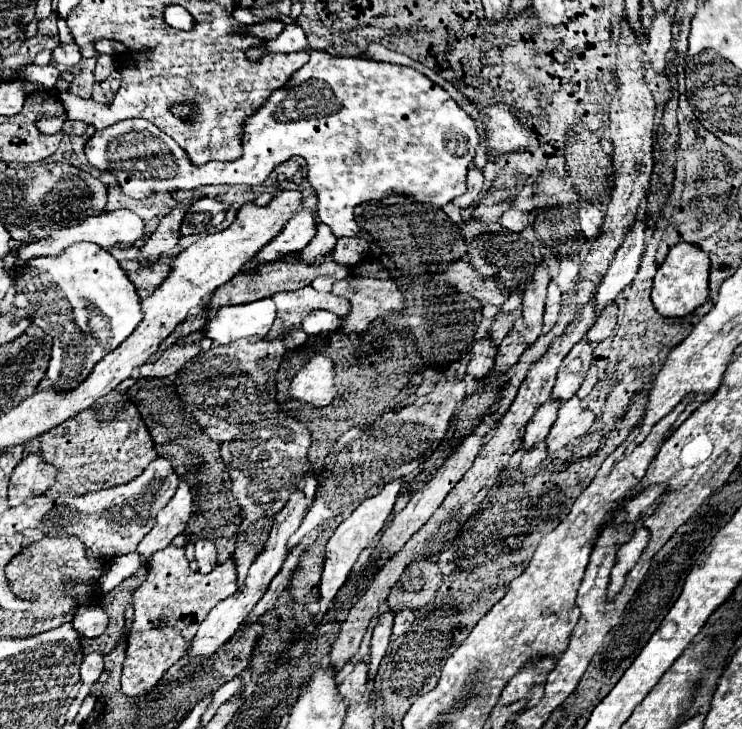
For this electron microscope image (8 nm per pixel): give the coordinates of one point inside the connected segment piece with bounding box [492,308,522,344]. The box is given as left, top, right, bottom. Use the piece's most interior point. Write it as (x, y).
(504, 321)

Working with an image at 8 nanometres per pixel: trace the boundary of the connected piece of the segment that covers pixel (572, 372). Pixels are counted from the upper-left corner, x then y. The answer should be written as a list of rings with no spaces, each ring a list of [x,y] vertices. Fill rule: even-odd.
[[[582,338],[564,358],[552,394],[562,402],[572,398],[578,392],[590,364],[592,364],[592,346],[586,338]]]

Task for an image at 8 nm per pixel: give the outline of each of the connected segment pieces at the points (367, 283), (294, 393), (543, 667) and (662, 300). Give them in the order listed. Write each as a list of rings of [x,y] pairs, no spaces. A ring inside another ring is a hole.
[[[354,278],[338,280],[332,288],[334,294],[348,296],[352,300],[352,310],[342,318],[342,330],[346,334],[368,330],[368,326],[384,316],[386,312],[400,312],[406,308],[406,300],[394,280],[378,278]],[[356,288],[356,290],[352,290]]]
[[[312,354],[308,358],[308,364],[304,364],[302,370],[294,376],[288,388],[288,396],[296,400],[306,400],[316,408],[324,408],[338,394],[334,374],[334,362],[330,358]]]
[[[542,660],[536,662],[534,666],[524,666],[504,688],[498,706],[506,706],[512,704],[520,698],[526,698],[530,706],[536,706],[542,700],[542,692],[544,692],[544,682],[546,682],[546,674],[552,668],[552,660]]]
[[[678,242],[676,246],[672,246],[666,260],[658,268],[652,284],[652,302],[658,314],[668,318],[686,316],[688,312],[704,304],[708,300],[708,272],[710,272],[710,260],[698,246],[688,242]]]

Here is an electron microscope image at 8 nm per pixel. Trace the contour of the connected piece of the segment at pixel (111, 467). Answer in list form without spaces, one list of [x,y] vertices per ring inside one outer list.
[[[118,390],[108,392],[60,428],[56,426],[46,432],[40,438],[40,450],[44,462],[58,468],[58,480],[50,492],[72,496],[126,484],[140,476],[146,466],[158,458],[150,432],[136,406],[128,406],[128,396]]]

